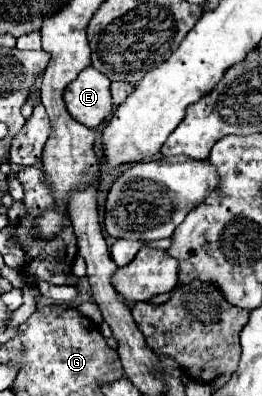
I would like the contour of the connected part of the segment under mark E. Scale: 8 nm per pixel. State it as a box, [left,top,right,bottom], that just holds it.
[63,66,113,128]

